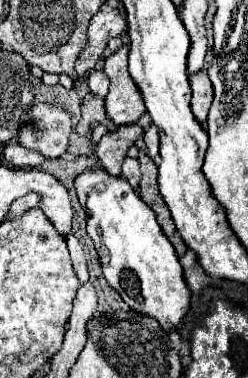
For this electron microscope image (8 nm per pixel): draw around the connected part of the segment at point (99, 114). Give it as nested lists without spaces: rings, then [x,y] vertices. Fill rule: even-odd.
[[[87,94],[81,100],[81,120],[77,124],[77,134],[85,136],[91,128],[93,122],[101,122],[105,120],[105,100],[99,100],[91,94]]]

